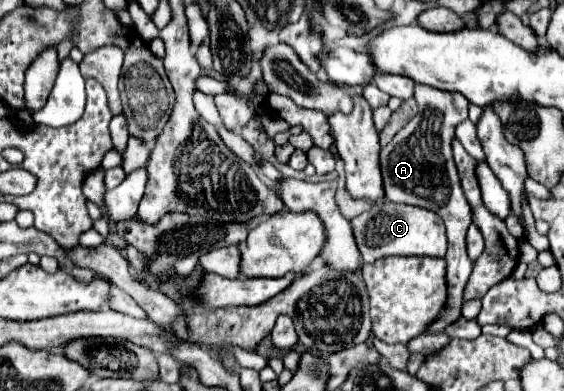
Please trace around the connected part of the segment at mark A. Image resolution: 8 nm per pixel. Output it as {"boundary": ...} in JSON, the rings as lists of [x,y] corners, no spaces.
{"boundary":[[[415,84],[413,98],[417,100],[419,112],[381,150],[381,170],[383,170],[383,182],[385,182],[385,196],[389,202],[427,208],[435,212],[447,228],[447,242],[449,242],[449,250],[445,254],[447,302],[441,314],[437,316],[437,320],[427,326],[427,332],[439,334],[439,332],[445,332],[445,328],[461,316],[463,290],[473,270],[473,262],[469,260],[467,248],[465,248],[465,234],[467,234],[467,228],[471,226],[471,210],[469,210],[469,204],[465,202],[465,194],[461,190],[457,166],[453,162],[453,152],[451,152],[453,130],[459,122],[467,118],[469,100],[463,94],[437,90],[433,86],[421,86],[421,84]]]}

